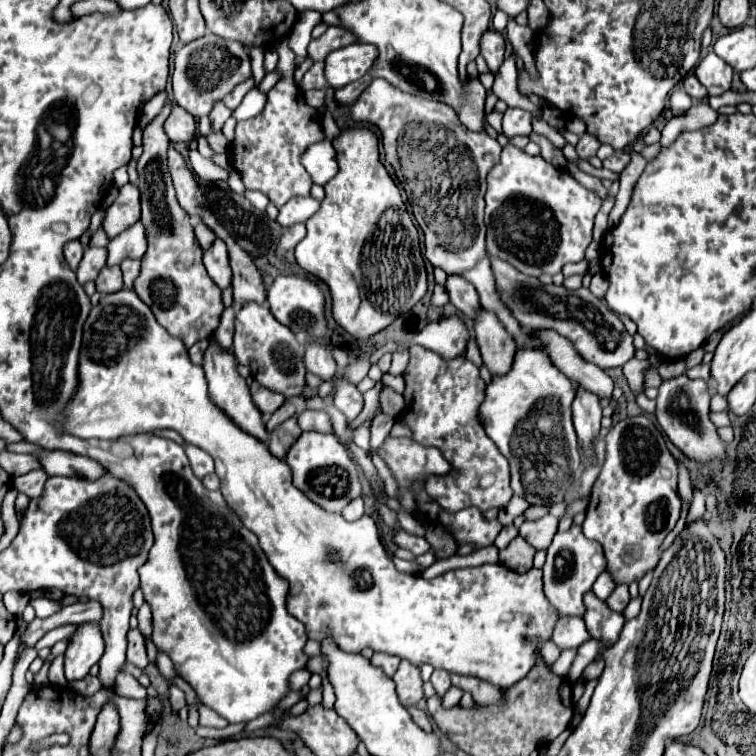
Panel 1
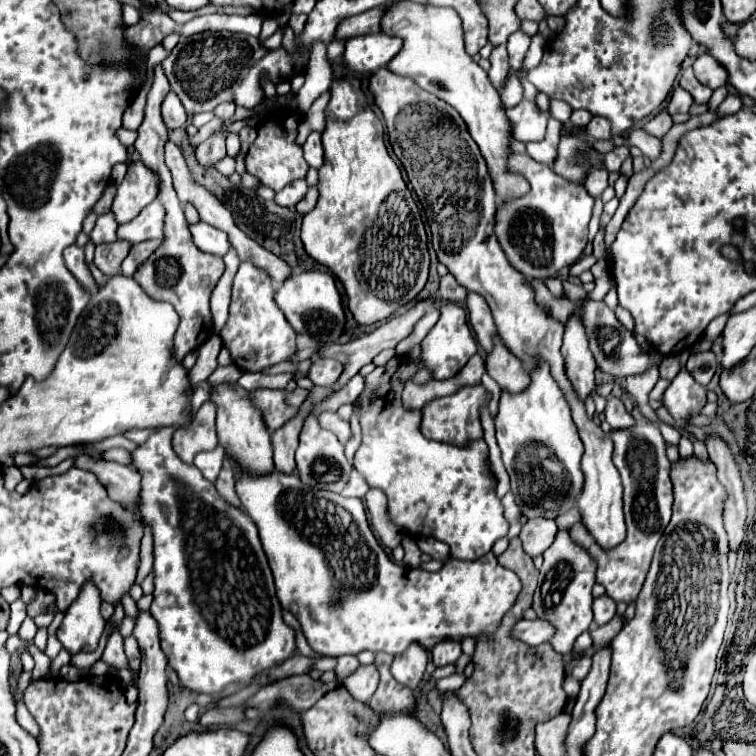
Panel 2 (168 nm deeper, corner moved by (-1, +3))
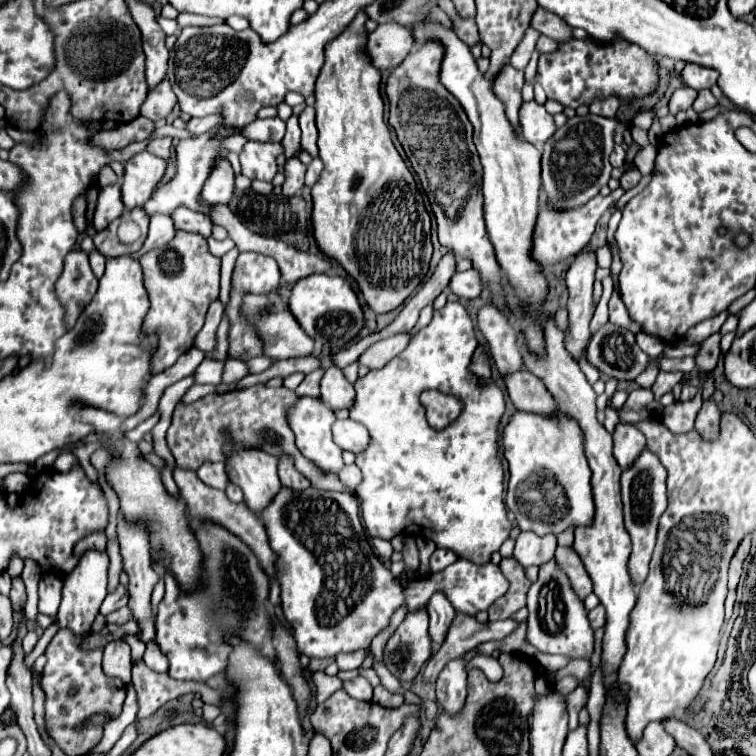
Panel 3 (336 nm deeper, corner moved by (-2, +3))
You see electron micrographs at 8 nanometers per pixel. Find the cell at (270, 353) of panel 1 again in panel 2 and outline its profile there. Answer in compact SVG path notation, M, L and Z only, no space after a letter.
M241 262L237 276L233 280L233 298L229 308L229 318L225 328L221 330L221 338L225 342L225 348L231 352L231 358L235 366L243 372L261 372L267 370L279 362L289 360L295 352L295 338L297 332L291 328L291 324L285 320L283 312L273 300L273 286L269 276L255 268L249 262Z

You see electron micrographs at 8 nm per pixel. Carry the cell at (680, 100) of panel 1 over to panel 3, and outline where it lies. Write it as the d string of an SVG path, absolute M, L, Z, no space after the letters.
M688 86L678 88L678 90L672 94L670 102L668 102L670 114L676 114L676 112L680 112L680 110L690 108L690 106L692 106L692 102L696 100L696 96L698 96L698 92L696 92L694 88L688 88Z

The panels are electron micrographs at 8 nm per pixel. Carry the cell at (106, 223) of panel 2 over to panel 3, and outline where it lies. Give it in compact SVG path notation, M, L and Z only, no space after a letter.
M120 184L100 188L96 210L94 210L94 226L96 226L96 230L104 230L122 212L124 212L124 204L122 204L122 198L120 198Z

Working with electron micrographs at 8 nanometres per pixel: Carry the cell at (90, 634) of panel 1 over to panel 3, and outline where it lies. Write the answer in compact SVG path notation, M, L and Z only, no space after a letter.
M90 548L80 556L80 564L76 564L76 568L72 568L70 574L62 576L62 602L58 608L58 624L62 628L70 628L74 634L88 634L92 628L92 622L98 614L98 608L102 604L102 600L106 598L108 590L108 554L106 550L98 550L98 548Z

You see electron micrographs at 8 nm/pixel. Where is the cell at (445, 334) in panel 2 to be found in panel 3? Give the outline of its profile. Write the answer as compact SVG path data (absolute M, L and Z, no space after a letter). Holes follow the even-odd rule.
M446 302L444 308L434 310L432 322L412 336L404 352L384 368L370 370L364 378L356 380L356 404L350 408L350 418L368 428L372 442L366 452L356 456L356 466L362 470L364 478L356 486L354 496L360 502L360 512L364 504L364 526L372 538L424 536L438 548L448 548L474 564L490 562L492 552L498 552L508 538L512 526L506 518L504 466L496 444L506 402L494 382L480 382L480 378L470 372L468 366L476 346L478 338L466 308L460 302ZM430 388L460 398L464 406L460 416L442 430L430 428L426 410L420 404L420 394Z

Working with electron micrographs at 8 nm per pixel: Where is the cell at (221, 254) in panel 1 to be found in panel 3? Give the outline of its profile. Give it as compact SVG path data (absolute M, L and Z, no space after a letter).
M184 206L176 208L176 212L172 212L172 220L174 220L174 226L178 230L198 232L204 238L208 238L212 234L212 222L210 222L210 218L200 214L200 212L194 212L190 208L184 208Z

